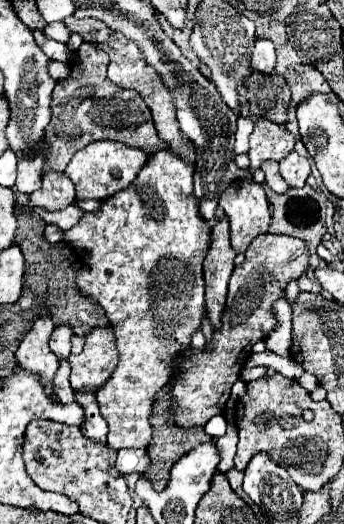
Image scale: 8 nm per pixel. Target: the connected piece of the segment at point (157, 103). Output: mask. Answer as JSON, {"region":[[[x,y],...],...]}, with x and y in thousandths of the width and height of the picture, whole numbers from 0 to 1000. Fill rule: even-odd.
{"region":[[[198,31],[186,34],[186,46],[198,50],[203,65],[233,65],[244,80],[267,84],[273,92],[291,92],[302,95],[314,107],[320,107],[320,126],[314,126],[314,149],[349,164],[349,168],[384,168],[395,176],[413,179],[419,195],[430,198],[430,206],[442,210],[442,221],[448,221],[448,237],[453,237],[453,248],[465,256],[471,267],[488,271],[494,286],[523,294],[529,302],[541,302],[547,309],[564,309],[564,279],[552,275],[552,267],[535,260],[535,252],[523,248],[523,237],[512,229],[512,202],[506,202],[506,183],[494,179],[494,172],[477,164],[471,149],[459,145],[453,134],[442,134],[442,126],[424,122],[424,111],[413,103],[413,95],[401,92],[395,80],[372,76],[366,69],[355,69],[349,61],[331,61],[326,53],[314,53],[297,38],[279,38],[279,34],[250,34],[250,38],[221,38],[215,31]]]}

